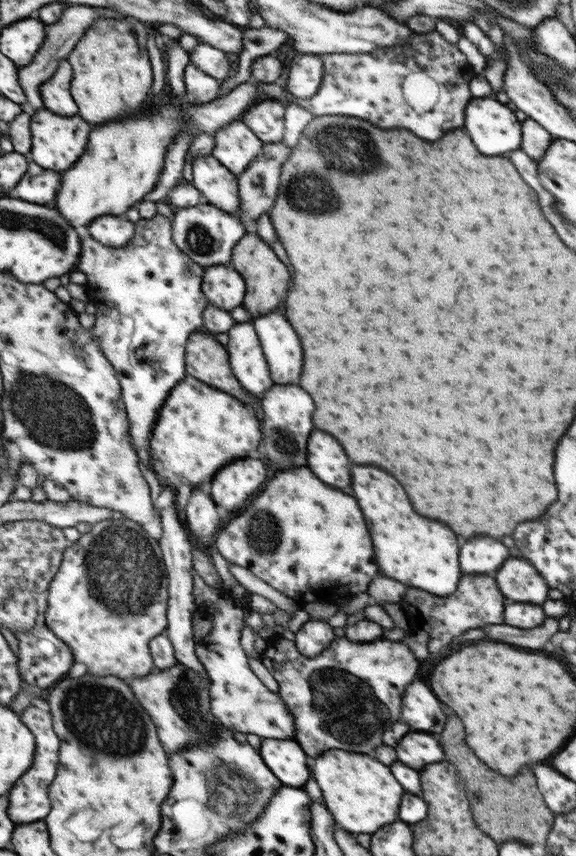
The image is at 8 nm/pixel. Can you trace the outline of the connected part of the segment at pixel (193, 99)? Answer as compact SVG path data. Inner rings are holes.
M193 62L186 71L187 98L189 103L208 104L222 96L223 82L198 68Z

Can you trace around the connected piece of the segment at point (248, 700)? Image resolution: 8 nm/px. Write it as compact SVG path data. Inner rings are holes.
M220 599L217 607L218 614L224 618L226 624L224 622L222 624L214 624L211 634L202 639L197 646L198 656L211 674L211 695L214 714L222 720L222 724L226 724L230 730L236 730L239 733L258 735L262 739L276 738L279 740L288 740L288 738L294 738L296 740L296 734L298 734L296 717L292 714L287 701L284 700L280 692L272 692L258 678L258 674L250 666L248 653L246 653L244 646L242 646L242 630L244 630L244 626L248 622L248 604L244 600Z

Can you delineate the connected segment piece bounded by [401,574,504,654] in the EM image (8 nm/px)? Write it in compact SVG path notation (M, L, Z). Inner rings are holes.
M478 574L478 576L464 576L464 580L460 580L460 592L456 592L456 596L448 596L448 598L440 598L422 590L416 590L414 587L407 587L407 593L402 598L405 610L412 616L414 612L420 612L422 624L418 626L413 622L414 628L422 628L430 634L430 642L428 642L428 650L432 654L440 652L444 646L450 644L450 640L462 632L466 632L468 628L482 628L486 624L502 624L504 622L504 596L498 590L496 582L490 576Z

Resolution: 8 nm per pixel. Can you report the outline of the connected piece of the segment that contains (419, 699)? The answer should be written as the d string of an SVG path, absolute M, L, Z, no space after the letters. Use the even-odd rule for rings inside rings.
M416 682L408 688L408 696L404 696L404 722L408 726L422 732L442 732L446 720L438 698L426 684Z

